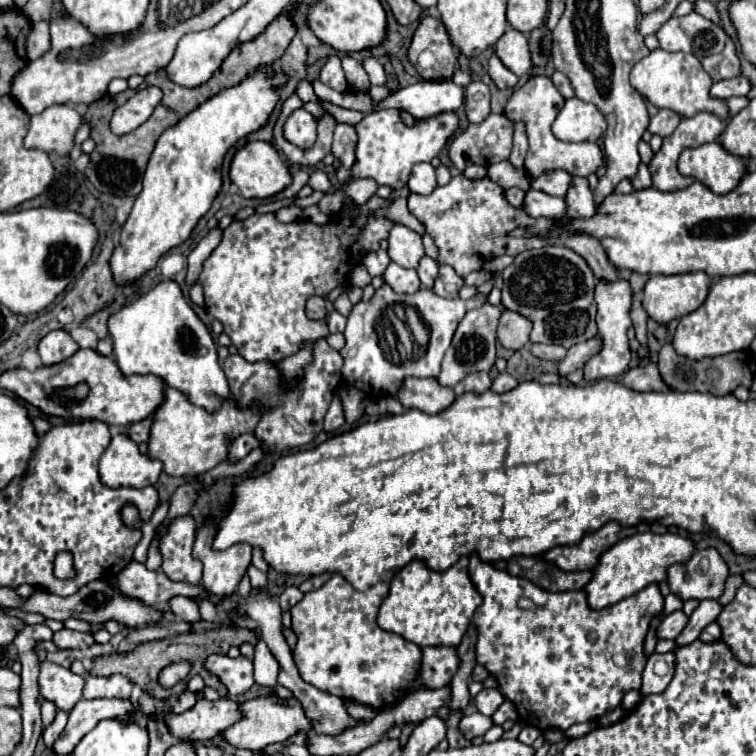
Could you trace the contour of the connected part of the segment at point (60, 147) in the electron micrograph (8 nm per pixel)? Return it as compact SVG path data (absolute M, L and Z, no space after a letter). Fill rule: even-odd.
M51 105L43 113L31 117L25 135L25 147L41 149L49 155L67 155L73 147L73 137L81 125L81 113L71 105Z

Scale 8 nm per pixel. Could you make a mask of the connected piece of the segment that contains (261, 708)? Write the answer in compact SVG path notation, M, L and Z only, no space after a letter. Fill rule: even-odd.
M269 695L269 697L257 697L257 699L249 699L245 703L241 703L241 713L243 719L237 721L235 725L231 725L223 737L233 745L233 747L241 747L241 749L249 749L249 751L261 751L271 743L283 743L289 737L297 735L297 733L309 733L313 731L313 721L305 715L301 701L297 697L291 699L281 699L277 695Z

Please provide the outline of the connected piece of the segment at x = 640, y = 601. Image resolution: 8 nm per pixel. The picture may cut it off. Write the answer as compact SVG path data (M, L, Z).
M477 555L469 557L469 573L473 585L483 597L483 605L473 615L473 625L477 627L477 663L483 665L491 677L495 677L499 691L515 705L521 721L525 711L527 725L533 725L541 731L565 731L575 723L603 717L605 713L619 707L625 693L631 689L641 689L643 669L647 663L645 633L649 631L649 625L655 617L663 617L663 595L657 583L597 611L589 607L583 593L549 593L531 581L495 569Z

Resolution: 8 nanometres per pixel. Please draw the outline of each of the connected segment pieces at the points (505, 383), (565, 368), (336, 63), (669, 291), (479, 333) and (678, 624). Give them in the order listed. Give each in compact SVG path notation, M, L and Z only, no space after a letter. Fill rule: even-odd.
M499 373L499 375L493 379L491 391L495 391L495 393L505 393L505 391L511 391L515 385L517 385L517 379L515 379L515 377L511 377L509 373Z
M593 337L593 339L589 339L589 341L583 341L583 343L577 343L577 345L573 345L569 351L567 351L567 355L565 355L565 359L559 363L559 375L569 375L569 373L573 373L575 369L579 369L579 367L583 367L585 365L585 361L593 355L593 353L597 353L597 349L601 347L601 343L597 341L597 337Z
M329 57L327 63L321 69L321 83L337 89L337 91L347 91L347 81L345 81L345 73L341 67L341 59L339 57Z
M703 271L683 275L655 275L645 283L643 307L657 323L669 323L697 309L709 293L709 275Z
M485 303L479 309L467 311L463 321L459 323L451 349L445 353L443 365L441 365L441 373L437 377L439 385L443 387L455 387L463 377L467 377L469 373L477 373L477 371L491 371L491 367L495 365L495 345L497 345L497 323L499 323L499 315L501 309L495 305Z
M673 611L671 615L667 615L659 629L657 629L657 637L659 639L677 639L677 635L685 629L685 625L689 623L689 617L683 611Z

